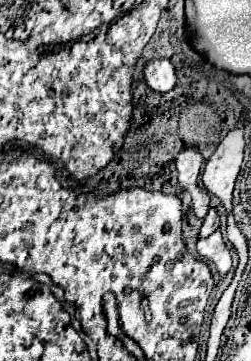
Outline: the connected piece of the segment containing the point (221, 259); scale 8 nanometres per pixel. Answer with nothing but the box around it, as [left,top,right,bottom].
[198,231,232,275]

